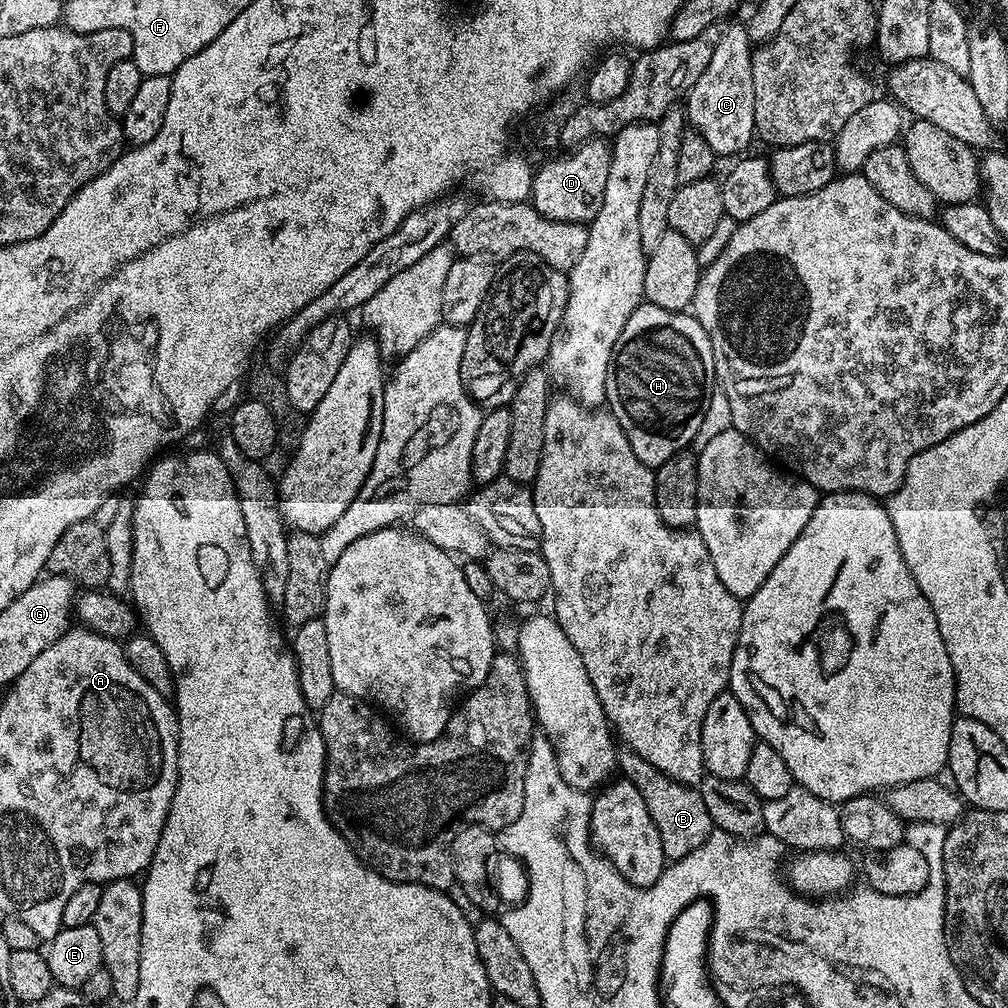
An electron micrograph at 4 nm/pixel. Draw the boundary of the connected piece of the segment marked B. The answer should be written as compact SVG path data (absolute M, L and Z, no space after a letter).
M631 750L619 753L618 772L623 779L638 786L638 794L642 794L642 802L646 802L646 810L650 810L650 818L654 818L654 826L658 826L658 838L662 838L665 861L681 860L686 854L698 850L698 846L702 846L702 842L706 842L706 838L714 831L712 819L709 812L706 811L706 802L702 802L699 791L695 787L680 784L674 778L662 774L662 770L650 766L650 762L646 762L646 758L642 758Z

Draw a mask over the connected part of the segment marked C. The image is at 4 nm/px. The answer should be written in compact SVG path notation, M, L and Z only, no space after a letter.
M743 23L732 24L721 31L718 46L714 49L702 78L686 93L686 120L700 135L706 138L706 146L717 157L735 157L739 148L747 146L756 136L754 122L754 74L752 73L752 53L754 43L748 37Z

